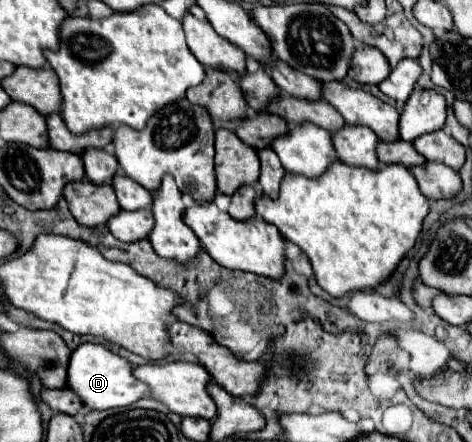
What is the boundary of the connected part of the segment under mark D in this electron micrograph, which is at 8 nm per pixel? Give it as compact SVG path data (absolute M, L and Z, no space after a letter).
M81 344L71 354L69 362L69 388L81 396L87 408L95 410L111 410L111 408L127 408L149 394L147 384L139 382L133 376L133 364L119 354L111 352L103 344Z

